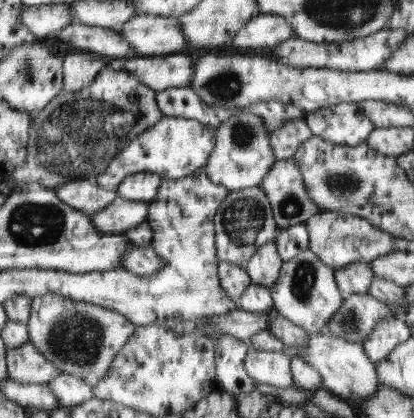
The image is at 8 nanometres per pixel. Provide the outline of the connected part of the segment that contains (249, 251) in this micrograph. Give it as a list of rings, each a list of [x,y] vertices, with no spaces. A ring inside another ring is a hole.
[[[260,186],[230,192],[214,217],[216,253],[219,262],[244,266],[261,247],[274,241],[279,232],[271,201]]]

